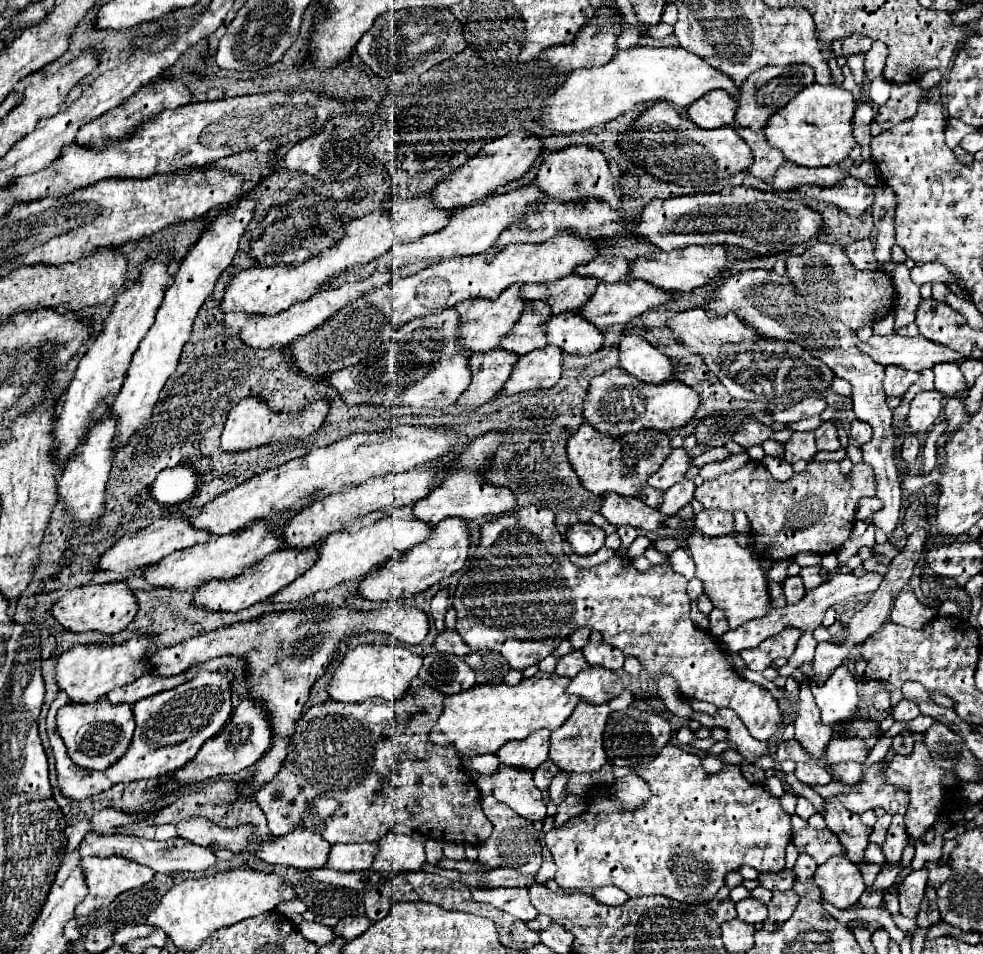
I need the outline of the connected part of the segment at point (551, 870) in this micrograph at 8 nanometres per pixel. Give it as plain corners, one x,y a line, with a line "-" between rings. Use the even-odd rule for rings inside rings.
544,860
539,869
539,872
536,875
537,883
545,883
550,879
554,879
555,873
557,871
556,865
553,860

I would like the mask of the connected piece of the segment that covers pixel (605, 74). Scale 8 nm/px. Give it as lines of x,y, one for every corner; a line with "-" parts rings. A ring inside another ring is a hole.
634,46
620,50
600,68
580,68
570,72
566,84
562,84
542,106
542,124
554,132
582,132
604,126
606,122
636,110
640,104
650,106
664,100
678,108
688,108
706,92
718,88
732,96
740,94
740,86
736,86
734,80
682,46

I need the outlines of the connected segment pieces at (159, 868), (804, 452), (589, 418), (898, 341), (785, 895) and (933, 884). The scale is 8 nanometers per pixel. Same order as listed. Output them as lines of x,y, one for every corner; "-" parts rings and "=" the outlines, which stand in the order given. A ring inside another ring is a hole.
86,834
80,846
80,856
112,856
112,854
120,854
126,856
138,864
144,864
148,868
152,868
154,872
180,872
180,870
188,870
188,872
206,872
212,866
216,866
218,858
214,854
214,850
210,846
200,846
200,844
192,844
186,838
168,838
164,842
158,840
146,840
146,838
136,838
136,836
98,836
98,834
=
794,432
794,436
786,442
784,460
788,464
794,464
798,460
810,460
816,452
818,450
814,444
814,432
=
610,368
604,374
592,378
588,396
584,402
584,418
596,430
610,436
622,436
626,432
638,432
642,428
670,430
686,426
702,404
700,394
680,380
666,380
658,386
642,384
638,378
622,372
622,368
=
900,334
872,336
868,342
858,342
858,348
872,356
872,360
876,360
878,364
896,364
916,372
932,368
938,362
962,364
966,360
966,356
954,352
952,348
946,348
944,344
934,344
920,334
914,338
=
774,892
772,900
768,902
770,912
768,912
768,918
764,920
764,928
776,930
792,916
796,904
798,904
798,896
794,896
794,892
=
926,862
922,870
926,870
926,874
928,874
928,886
930,886
930,888
936,888
936,890
954,874
954,870
950,868
950,864

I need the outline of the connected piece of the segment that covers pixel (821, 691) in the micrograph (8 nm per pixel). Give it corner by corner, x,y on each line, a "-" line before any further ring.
842,664
834,670
824,686
812,686
812,694
822,712
822,722
838,730
834,724
848,720
856,712
858,680
850,668

